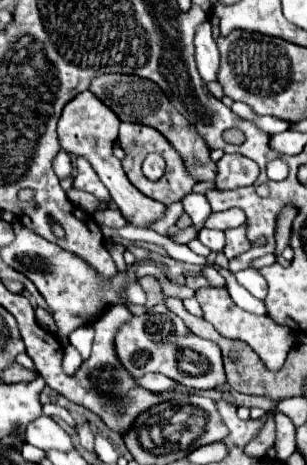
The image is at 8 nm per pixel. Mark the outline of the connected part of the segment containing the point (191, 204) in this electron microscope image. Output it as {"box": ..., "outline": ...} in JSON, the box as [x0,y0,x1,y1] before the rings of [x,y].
{"box":[182,193,212,232],"outline":[[[190,193],[182,199],[182,207],[184,211],[190,215],[193,225],[199,232],[202,229],[202,223],[206,221],[206,215],[212,213],[210,205],[206,203],[206,197],[204,195],[198,195],[198,193]]]}

